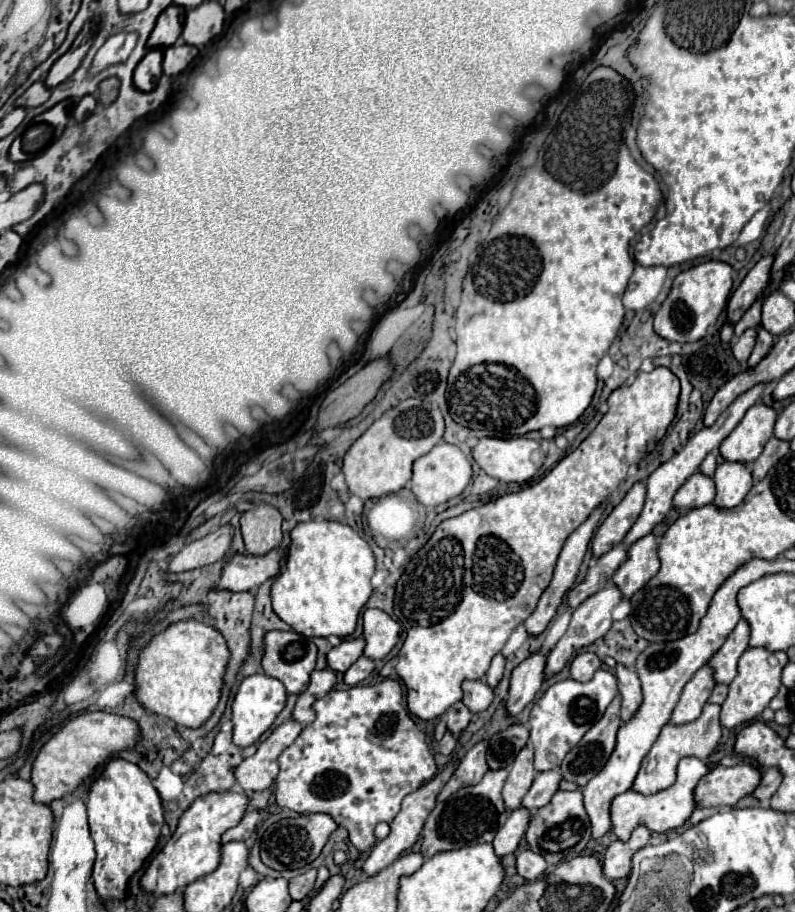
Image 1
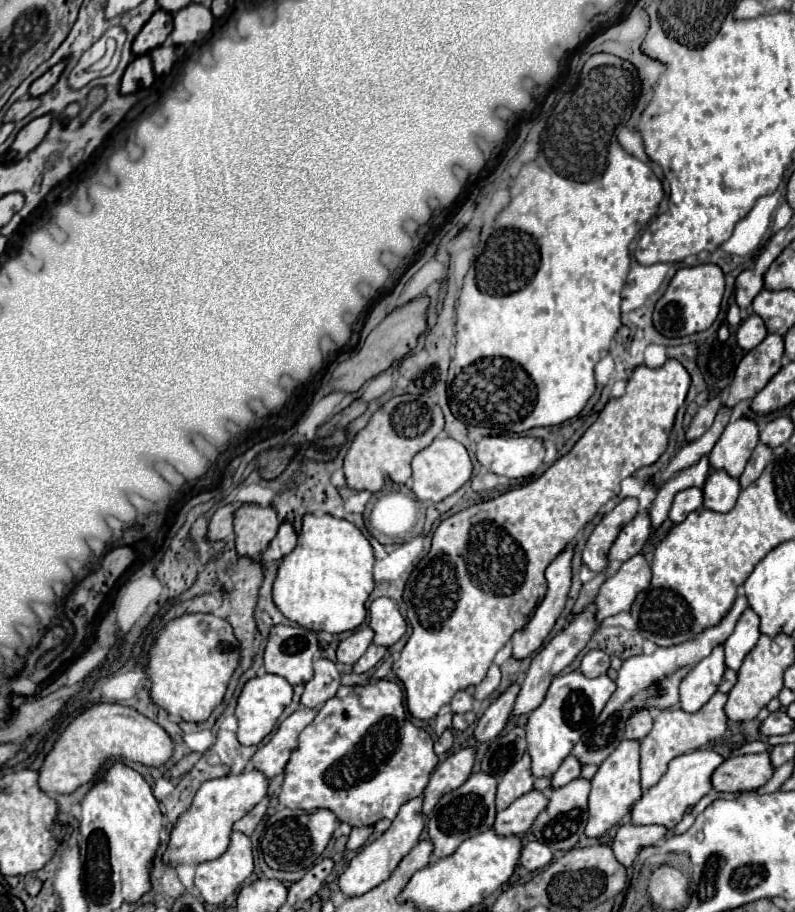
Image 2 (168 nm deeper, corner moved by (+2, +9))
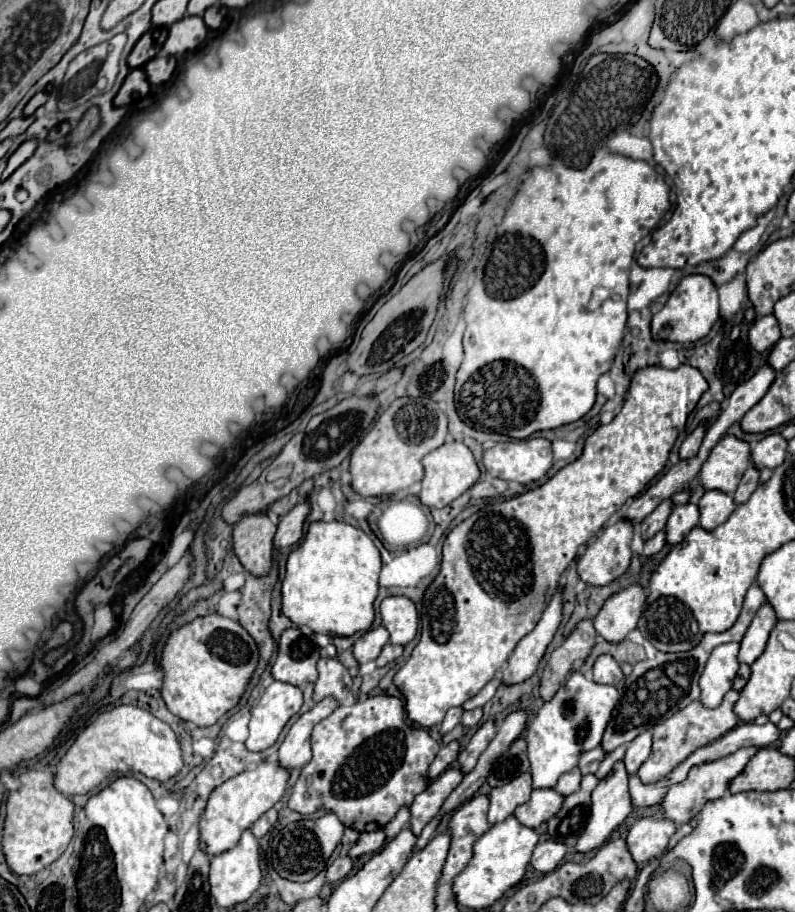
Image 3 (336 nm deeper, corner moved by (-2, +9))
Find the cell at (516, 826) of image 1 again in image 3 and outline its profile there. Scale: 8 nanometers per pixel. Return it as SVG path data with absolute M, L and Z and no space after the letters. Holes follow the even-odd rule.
M533 790L531 798L515 808L513 816L519 820L519 824L527 828L539 828L553 814L559 812L561 804L563 796L557 794L555 790Z

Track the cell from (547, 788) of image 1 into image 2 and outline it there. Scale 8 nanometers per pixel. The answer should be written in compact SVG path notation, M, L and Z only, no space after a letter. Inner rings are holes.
M569 756L565 758L565 762L561 764L561 768L553 774L553 784L557 786L565 786L569 784L571 780L579 778L581 776L581 762L575 758L575 756Z

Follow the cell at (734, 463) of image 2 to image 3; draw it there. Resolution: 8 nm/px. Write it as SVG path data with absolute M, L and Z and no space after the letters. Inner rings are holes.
M733 434L723 436L711 450L707 462L701 468L701 484L705 490L717 488L733 494L743 472L751 464L749 442L739 440Z

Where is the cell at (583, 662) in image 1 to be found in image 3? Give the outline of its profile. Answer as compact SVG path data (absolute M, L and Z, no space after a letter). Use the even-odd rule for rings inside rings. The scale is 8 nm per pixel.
M601 654L593 664L593 680L599 684L619 684L623 680L623 672L619 664L609 654Z

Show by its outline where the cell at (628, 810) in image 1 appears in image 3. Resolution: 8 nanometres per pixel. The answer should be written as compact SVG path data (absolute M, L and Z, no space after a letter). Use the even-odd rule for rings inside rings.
M741 748L741 750L729 754L729 756L721 758L721 760L713 760L713 762L705 762L705 764L695 764L695 766L689 770L689 776L687 776L681 784L669 786L669 792L665 794L665 800L659 804L663 818L673 820L677 826L689 822L693 816L699 814L699 810L703 808L705 802L715 800L715 798L721 798L721 796L727 792L729 782L745 768L747 760L749 760L755 752L757 752L757 748Z

